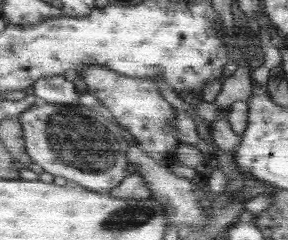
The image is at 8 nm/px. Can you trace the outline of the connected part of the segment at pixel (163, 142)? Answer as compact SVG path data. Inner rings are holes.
M104 65L85 67L85 69L81 71L81 76L84 78L87 93L96 97L99 105L107 109L108 116L114 119L124 131L128 131L128 133L134 137L135 145L140 151L146 151L146 155L148 155L150 159L168 163L164 160L164 155L170 153L170 151L174 151L174 149L182 149L182 140L178 138L180 134L178 134L178 128L176 128L179 111L178 109L172 108L171 104L162 98L160 88L156 86L154 81L149 78L128 77L117 73L117 71L111 71Z

